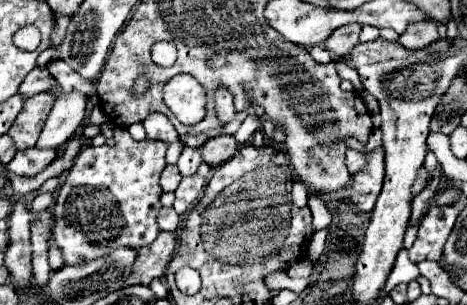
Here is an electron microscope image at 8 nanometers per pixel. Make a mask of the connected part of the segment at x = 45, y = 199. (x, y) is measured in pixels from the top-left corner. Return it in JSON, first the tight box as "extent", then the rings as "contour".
{"extent":[30,193,54,213],"contour":[[[38,193],[38,195],[34,197],[34,201],[32,201],[30,209],[32,209],[34,213],[40,213],[40,211],[46,211],[46,209],[48,209],[48,207],[52,205],[52,201],[54,201],[52,193]]]}

